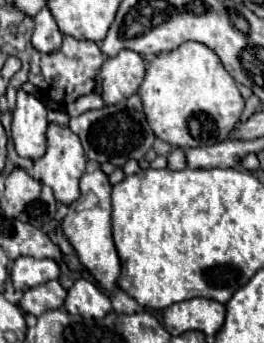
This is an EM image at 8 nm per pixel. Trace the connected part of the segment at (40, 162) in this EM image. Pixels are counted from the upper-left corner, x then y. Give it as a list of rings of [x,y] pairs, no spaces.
[[[49,123],[49,127],[47,127],[47,153],[35,161],[33,177],[43,181],[45,185],[49,185],[59,203],[69,205],[69,203],[79,199],[79,177],[85,171],[85,163],[87,163],[87,157],[85,157],[85,151],[83,151],[79,137],[65,125]]]

